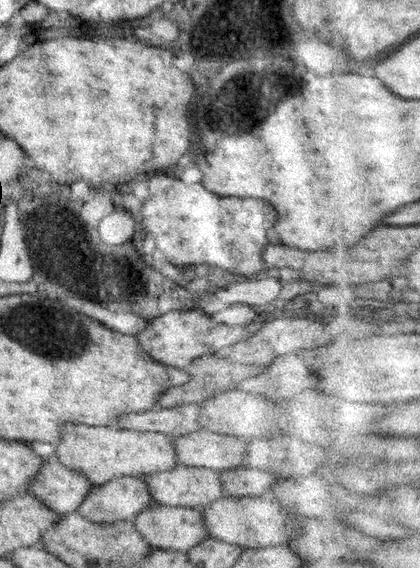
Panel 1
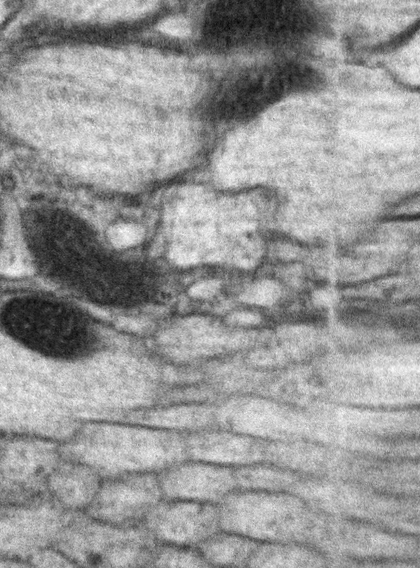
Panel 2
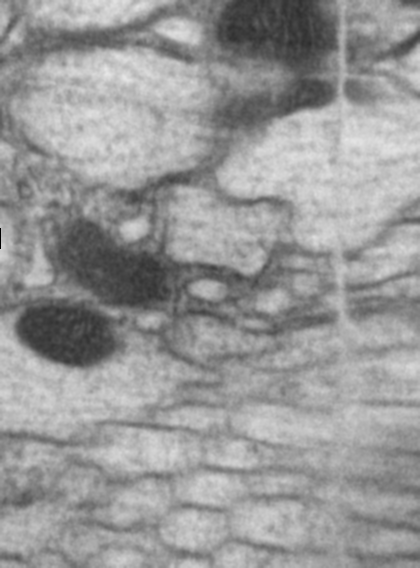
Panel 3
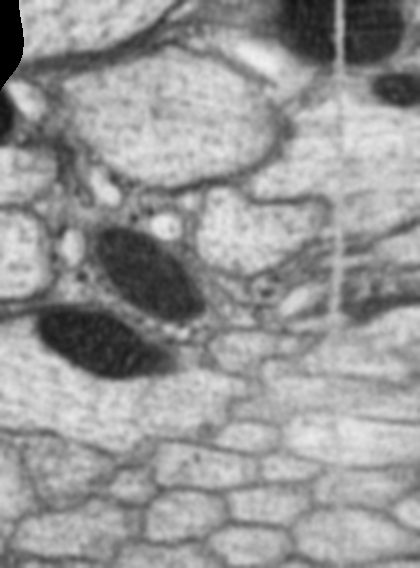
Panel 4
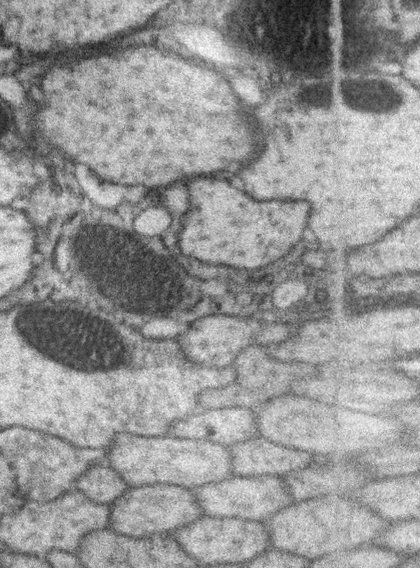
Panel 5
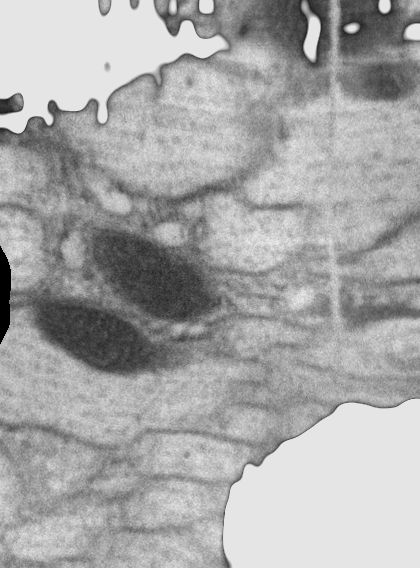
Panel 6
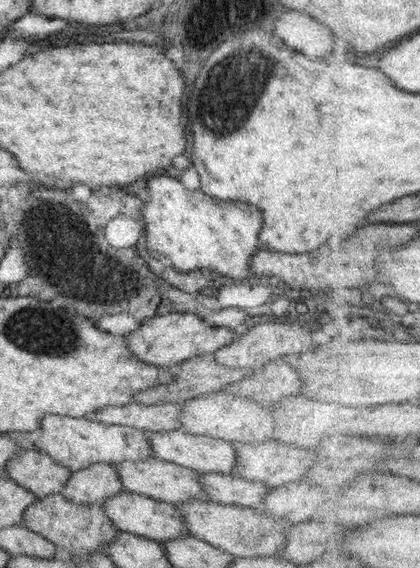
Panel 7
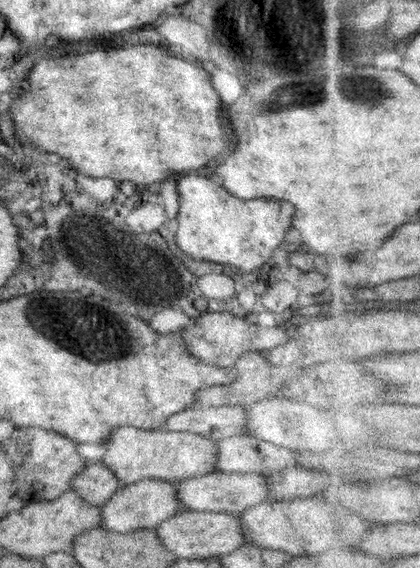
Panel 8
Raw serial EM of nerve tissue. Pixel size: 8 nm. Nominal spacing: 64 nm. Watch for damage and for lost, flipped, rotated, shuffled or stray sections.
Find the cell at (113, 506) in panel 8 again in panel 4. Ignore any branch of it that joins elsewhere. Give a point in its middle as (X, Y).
(180, 515)

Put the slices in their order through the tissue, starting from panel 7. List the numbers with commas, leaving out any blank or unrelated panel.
7, 1, 2, 3, 8, 5, 6, 4

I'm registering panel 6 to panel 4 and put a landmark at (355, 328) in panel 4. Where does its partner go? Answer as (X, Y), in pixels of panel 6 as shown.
(355, 333)

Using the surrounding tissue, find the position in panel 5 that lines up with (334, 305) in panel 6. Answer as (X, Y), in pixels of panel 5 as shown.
(335, 299)

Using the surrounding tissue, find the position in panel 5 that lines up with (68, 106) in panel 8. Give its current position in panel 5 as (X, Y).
(71, 110)

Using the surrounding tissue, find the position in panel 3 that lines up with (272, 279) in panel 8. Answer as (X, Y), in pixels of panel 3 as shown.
(273, 283)

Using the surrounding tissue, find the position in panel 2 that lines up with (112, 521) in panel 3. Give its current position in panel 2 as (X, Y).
(117, 520)

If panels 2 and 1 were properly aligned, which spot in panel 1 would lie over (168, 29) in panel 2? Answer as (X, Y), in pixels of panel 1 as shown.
(164, 33)

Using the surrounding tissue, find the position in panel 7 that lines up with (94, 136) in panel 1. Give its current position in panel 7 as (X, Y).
(100, 142)

